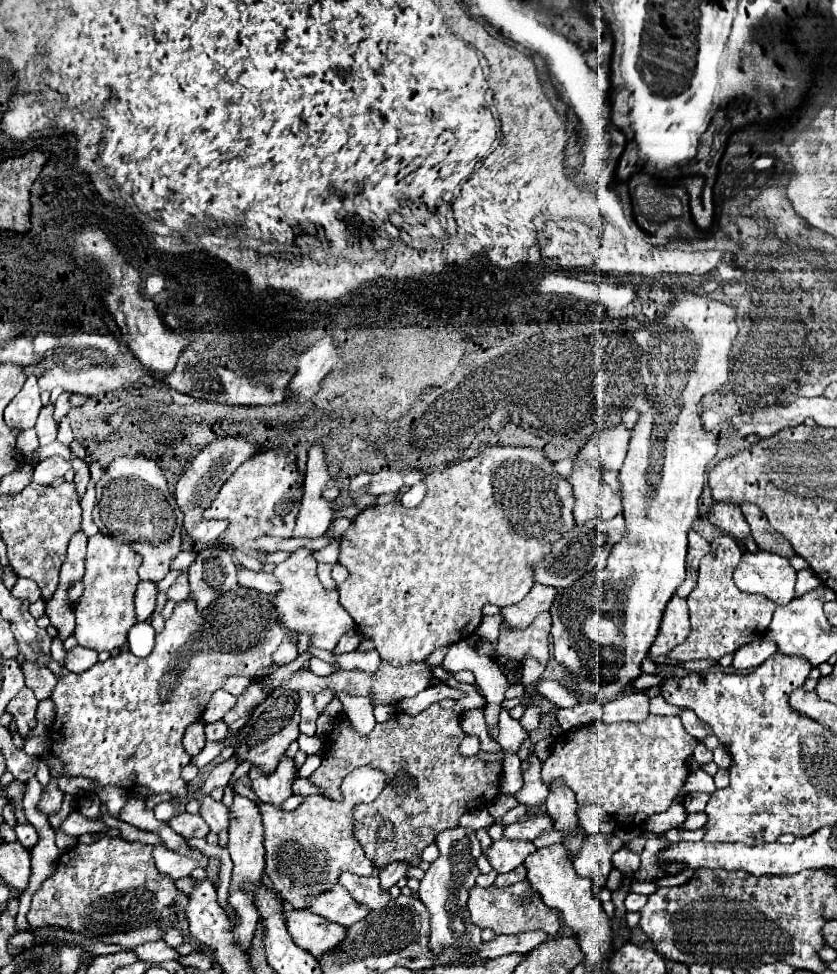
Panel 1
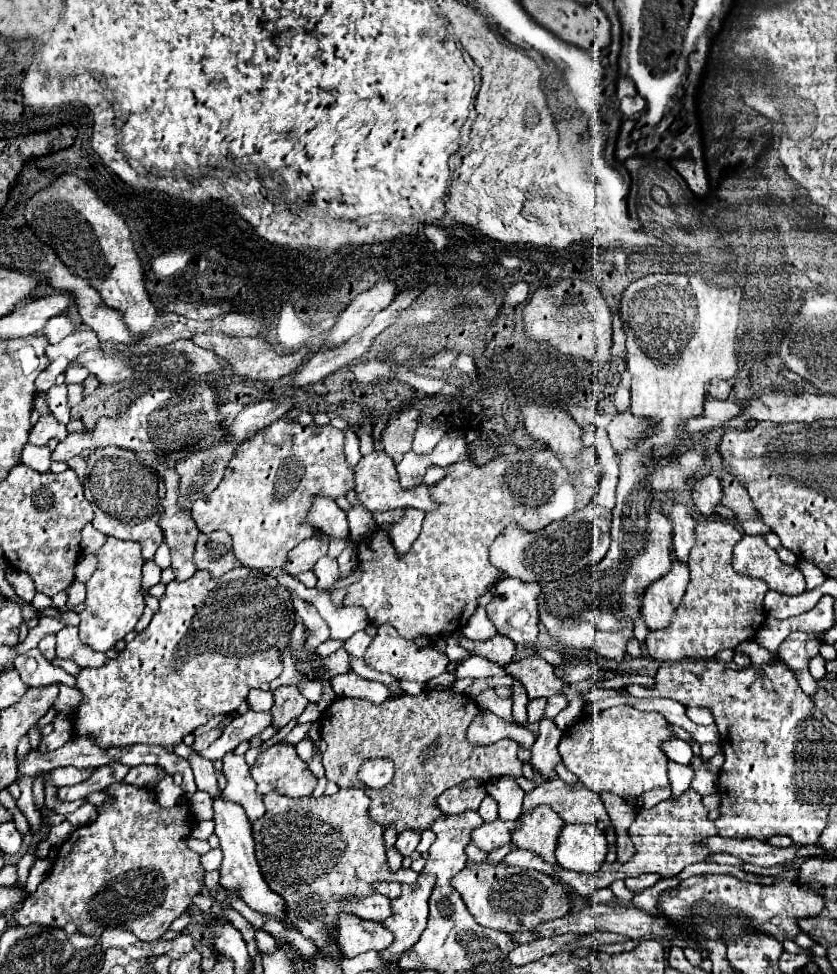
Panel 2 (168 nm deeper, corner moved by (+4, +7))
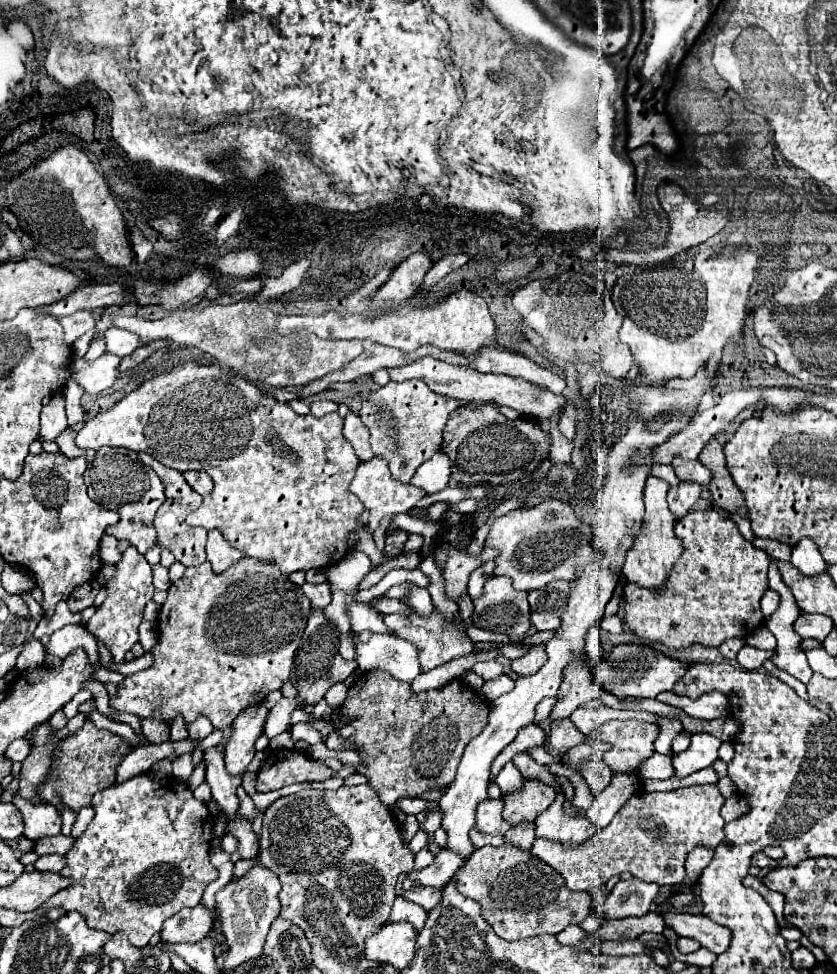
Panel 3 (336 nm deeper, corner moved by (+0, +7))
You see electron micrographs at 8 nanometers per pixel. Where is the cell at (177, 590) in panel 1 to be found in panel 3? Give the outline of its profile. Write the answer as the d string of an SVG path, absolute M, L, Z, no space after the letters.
M139 454L141 462L149 468L153 468L157 472L157 476L161 478L163 486L165 486L165 494L167 494L167 500L163 502L163 506L157 510L155 514L155 530L157 530L157 540L163 548L171 550L173 556L177 558L177 562L181 562L183 566L191 568L191 566L199 566L201 562L205 562L205 542L207 542L207 530L203 528L191 528L189 524L185 524L185 518L187 514L191 514L193 510L199 508L201 504L201 496L185 482L183 478L183 472L179 470L173 470L173 468L167 468L163 466L161 462L153 460L149 454Z

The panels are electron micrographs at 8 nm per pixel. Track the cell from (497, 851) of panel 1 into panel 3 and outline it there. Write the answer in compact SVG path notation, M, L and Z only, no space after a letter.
M503 800L481 802L477 808L477 816L475 816L477 830L485 832L485 834L493 834L493 836L503 836L511 826L507 826L507 822L503 822L501 812L503 812Z

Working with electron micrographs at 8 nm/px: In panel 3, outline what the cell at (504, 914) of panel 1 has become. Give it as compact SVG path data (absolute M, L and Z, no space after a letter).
M503 844L499 848L483 846L457 870L457 890L481 904L483 918L491 924L497 936L519 940L537 934L559 934L569 924L579 924L591 910L587 892L567 890L563 876L547 868L527 850Z

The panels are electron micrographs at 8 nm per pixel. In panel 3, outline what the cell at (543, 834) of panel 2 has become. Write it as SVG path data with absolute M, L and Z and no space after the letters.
M525 780L521 792L503 798L503 820L511 826L523 822L535 822L539 814L543 814L555 802L555 790L551 786Z

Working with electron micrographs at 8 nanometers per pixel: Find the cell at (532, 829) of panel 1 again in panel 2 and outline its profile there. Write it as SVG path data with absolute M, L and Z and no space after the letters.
M561 778L541 782L525 796L523 812L533 810L539 804L549 804L567 824L595 824L599 820L609 820L601 798L593 790L587 790L583 782L565 784Z

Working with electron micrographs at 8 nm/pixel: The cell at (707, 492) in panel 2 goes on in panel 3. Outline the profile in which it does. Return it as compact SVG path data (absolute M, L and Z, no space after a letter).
M675 458L675 462L671 462L671 466L675 468L675 474L683 482L695 482L701 486L709 486L709 482L711 482L711 472L699 460Z

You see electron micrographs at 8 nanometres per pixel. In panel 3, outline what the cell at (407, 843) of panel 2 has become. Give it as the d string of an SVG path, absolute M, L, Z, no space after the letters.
M435 810L435 812L419 814L419 816L417 816L417 822L419 822L419 828L421 828L423 832L433 834L433 832L439 828L439 818L441 818L441 814L439 814L439 810Z

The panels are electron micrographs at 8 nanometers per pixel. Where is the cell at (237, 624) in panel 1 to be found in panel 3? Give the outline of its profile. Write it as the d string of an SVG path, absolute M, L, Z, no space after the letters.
M245 556L221 574L215 574L209 562L187 568L185 574L171 584L167 600L159 610L159 638L149 650L153 664L137 674L125 676L125 680L117 684L117 692L111 696L111 710L113 714L131 712L141 720L149 718L167 726L171 726L177 716L183 716L185 726L199 716L207 716L215 728L225 728L245 708L261 704L271 690L281 688L283 682L289 680L293 654L299 648L309 614L309 598L271 564Z

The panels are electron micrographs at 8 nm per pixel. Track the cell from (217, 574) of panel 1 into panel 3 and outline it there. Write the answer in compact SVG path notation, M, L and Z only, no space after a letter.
M209 530L209 540L207 540L207 560L213 566L213 572L223 572L235 562L239 562L243 554L235 550L221 534L219 530Z

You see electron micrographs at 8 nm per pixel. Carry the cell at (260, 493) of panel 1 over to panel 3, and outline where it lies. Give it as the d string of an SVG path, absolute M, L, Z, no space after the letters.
M185 362L181 366L175 366L169 374L161 374L155 376L153 380L145 382L143 386L135 388L131 394L127 394L123 400L119 400L111 410L97 414L93 420L87 420L87 424L77 432L75 444L83 450L97 450L101 446L121 446L133 452L147 452L149 456L153 456L155 460L159 460L161 464L175 468L179 472L185 470L205 470L211 478L213 478L213 492L209 496L203 498L203 504L187 516L187 524L189 526L201 526L207 530L219 530L237 550L241 550L245 556L275 564L281 572L291 574L297 570L311 570L311 568L327 568L333 566L335 562L339 562L345 554L347 554L347 536L349 532L353 532L355 528L361 526L361 522L357 522L357 514L363 512L363 504L359 502L359 498L349 490L351 478L355 476L355 470L359 466L359 458L355 456L355 448L353 444L343 436L343 418L339 418L337 412L327 414L323 418L315 418L315 416L299 416L291 410L289 404L283 402L275 402L273 396L263 394L255 384L229 374L217 366L203 366L197 362Z

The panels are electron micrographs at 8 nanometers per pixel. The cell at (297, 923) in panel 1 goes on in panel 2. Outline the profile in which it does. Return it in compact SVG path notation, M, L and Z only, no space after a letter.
M353 914L339 916L337 944L347 958L355 958L369 950L387 950L393 944L393 934L383 924L355 918Z

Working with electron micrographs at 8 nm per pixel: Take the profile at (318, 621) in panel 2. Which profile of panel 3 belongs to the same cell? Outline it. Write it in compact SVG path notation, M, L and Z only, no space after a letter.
M323 582L323 584L303 584L301 590L311 600L313 610L325 610L325 606L331 602L331 590L329 590L327 582Z

